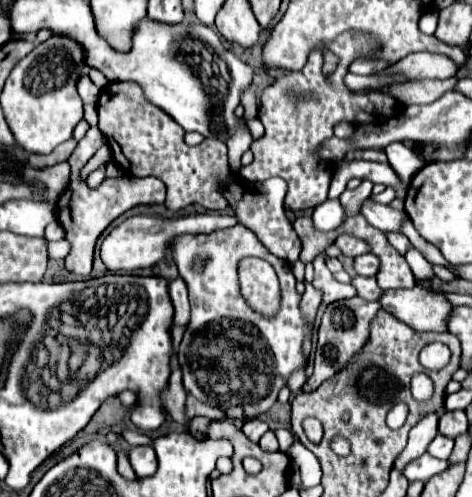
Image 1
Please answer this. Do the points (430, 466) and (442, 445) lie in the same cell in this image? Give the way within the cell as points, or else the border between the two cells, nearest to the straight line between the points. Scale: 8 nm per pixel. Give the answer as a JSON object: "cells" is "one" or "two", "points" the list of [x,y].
{"cells":"two","points":[[427,452],[430,455],[432,455],[432,457],[438,458],[439,460],[449,461]]}

